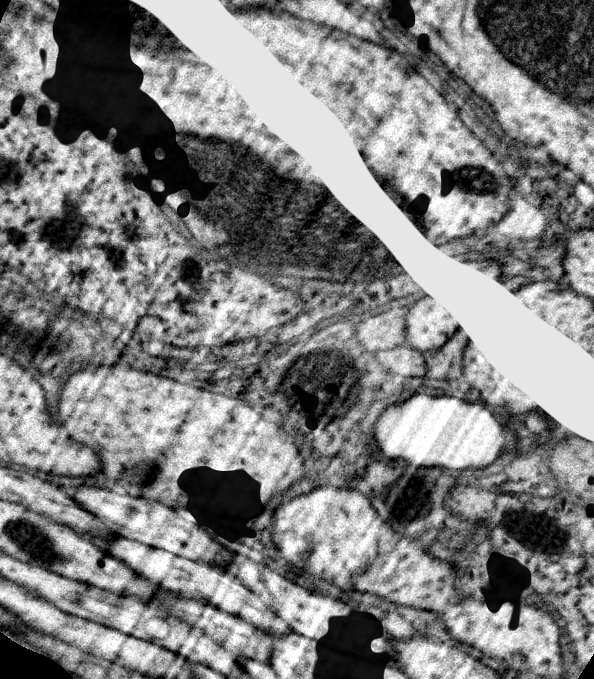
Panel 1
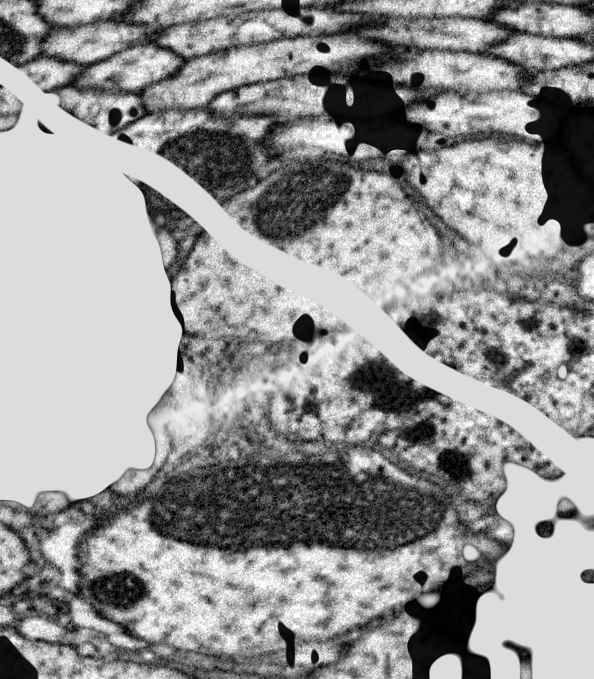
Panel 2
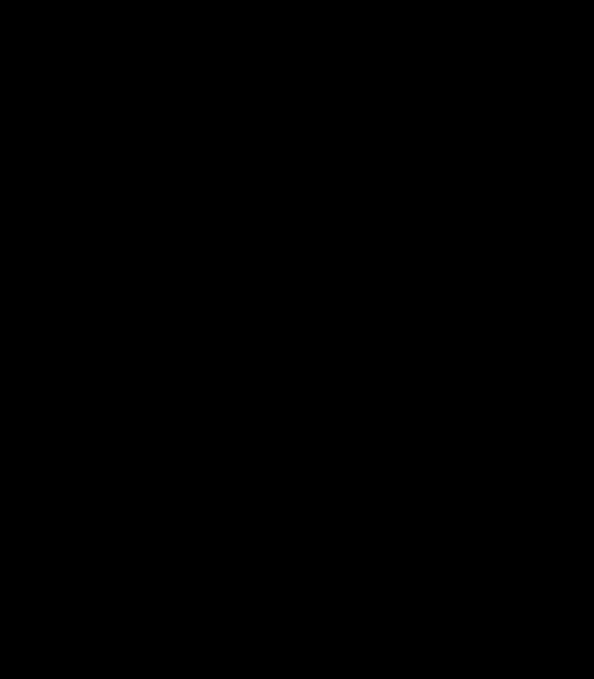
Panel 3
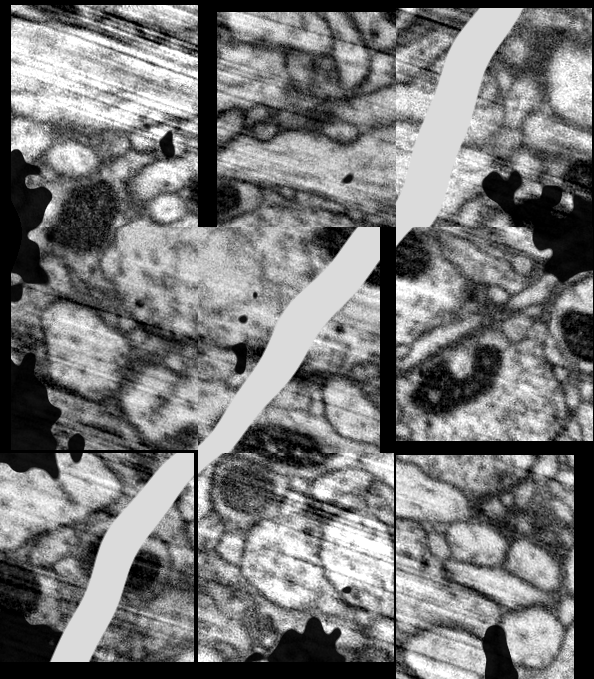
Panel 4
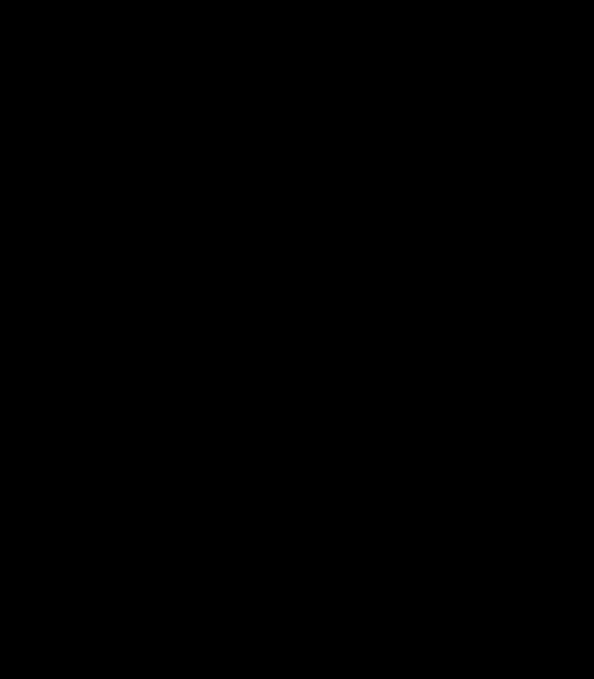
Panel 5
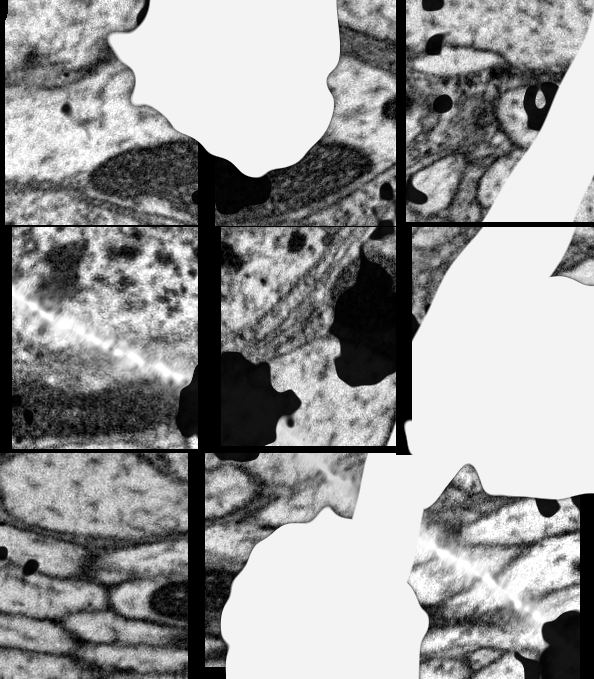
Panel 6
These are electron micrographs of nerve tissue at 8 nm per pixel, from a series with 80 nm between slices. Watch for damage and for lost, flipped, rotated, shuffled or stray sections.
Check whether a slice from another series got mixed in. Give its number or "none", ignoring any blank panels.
4

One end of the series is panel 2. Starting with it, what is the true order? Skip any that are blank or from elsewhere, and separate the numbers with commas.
2, 1, 6

